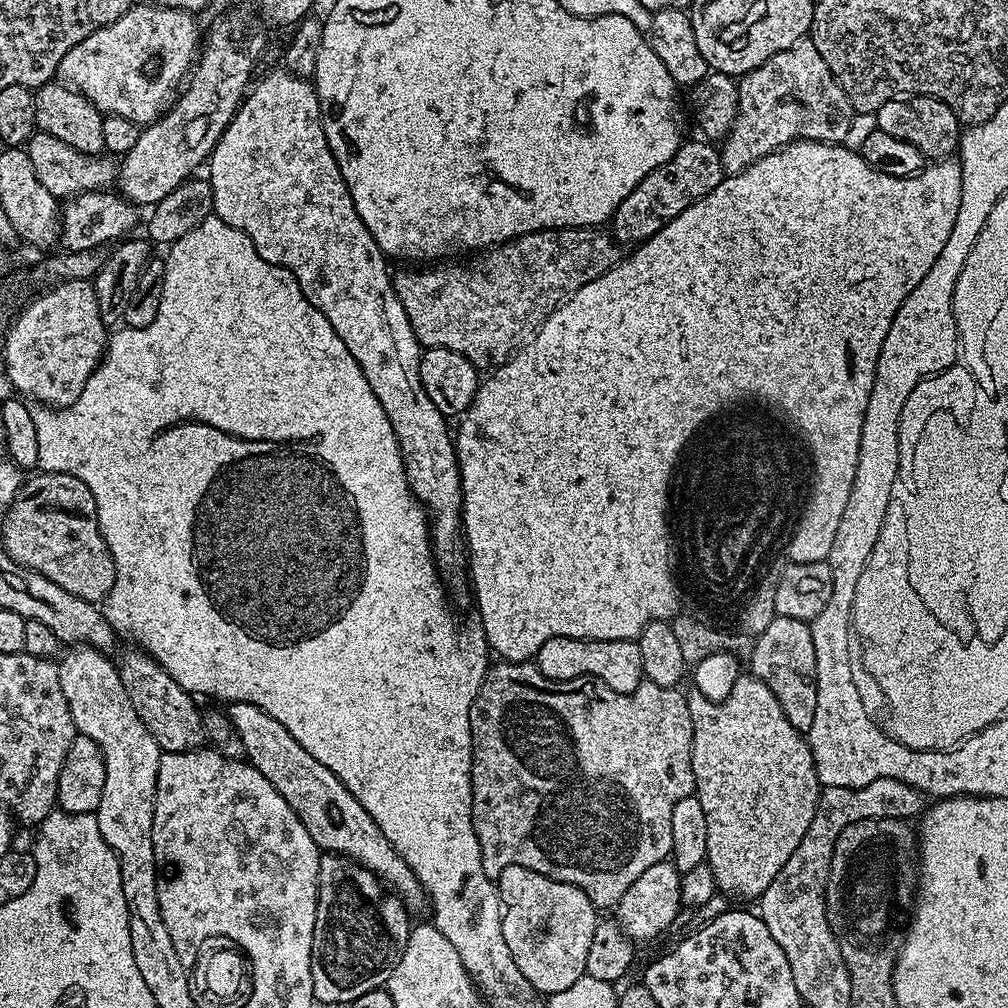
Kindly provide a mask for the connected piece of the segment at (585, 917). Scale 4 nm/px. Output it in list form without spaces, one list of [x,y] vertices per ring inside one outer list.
[[[506,866],[500,875],[498,887],[502,909],[502,938],[506,946],[510,946],[510,954],[518,970],[522,970],[522,978],[526,978],[526,982],[530,982],[530,986],[534,986],[540,994],[561,992],[566,990],[566,986],[574,986],[578,978],[585,976],[586,956],[590,942],[594,939],[598,919],[598,910],[590,898],[566,882],[546,878],[546,874],[538,874],[534,870],[526,870],[526,866]]]

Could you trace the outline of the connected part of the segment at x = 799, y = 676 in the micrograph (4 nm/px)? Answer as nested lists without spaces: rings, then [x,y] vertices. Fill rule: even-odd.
[[[776,616],[760,636],[755,637],[756,645],[750,657],[751,675],[757,676],[778,698],[782,714],[802,734],[807,734],[814,722],[814,706],[818,702],[816,689],[816,667],[814,666],[814,638],[807,620]]]

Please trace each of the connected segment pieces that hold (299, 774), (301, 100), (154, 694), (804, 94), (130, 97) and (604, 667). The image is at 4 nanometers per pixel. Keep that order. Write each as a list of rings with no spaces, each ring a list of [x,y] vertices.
[[[232,704],[226,714],[232,719],[232,725],[238,730],[238,738],[242,738],[247,763],[253,764],[267,780],[274,782],[274,790],[278,790],[278,794],[282,794],[282,798],[286,798],[286,802],[290,802],[290,810],[294,810],[294,814],[298,814],[298,818],[302,818],[302,826],[306,826],[306,830],[310,830],[310,838],[314,838],[321,853],[347,856],[355,864],[361,864],[366,870],[370,870],[375,876],[380,877],[404,901],[404,905],[408,909],[416,910],[416,908],[425,907],[424,887],[418,882],[412,867],[400,857],[398,850],[394,850],[394,846],[390,846],[386,834],[382,834],[382,830],[378,830],[378,822],[374,822],[374,818],[370,818],[370,814],[366,814],[366,810],[362,810],[362,802],[358,802],[358,798],[354,798],[354,794],[350,794],[350,790],[346,790],[346,786],[342,786],[342,782],[333,772],[326,770],[326,766],[322,766],[322,762],[318,762],[318,758],[313,758],[308,751],[302,750],[302,746],[298,746],[298,738],[293,738],[290,730],[286,730],[286,726],[282,726],[282,722],[274,722],[274,718],[270,718],[270,714],[266,714],[266,710],[253,704]]]
[[[287,70],[279,71],[266,73],[261,80],[259,77],[251,85],[244,101],[240,103],[240,109],[234,114],[230,126],[226,126],[222,138],[216,144],[216,148],[212,151],[212,155],[207,161],[206,169],[208,168],[208,173],[206,173],[206,176],[211,183],[212,193],[214,194],[212,211],[215,215],[222,218],[222,222],[234,226],[234,230],[242,230],[242,234],[246,234],[246,238],[250,238],[254,242],[254,250],[258,250],[258,254],[262,258],[266,258],[266,262],[281,264],[281,266],[290,269],[295,274],[298,286],[302,286],[302,294],[306,294],[306,298],[310,303],[318,310],[322,310],[322,314],[326,314],[330,326],[334,326],[334,334],[338,334],[338,338],[342,338],[343,347],[346,350],[350,350],[350,354],[354,354],[354,362],[358,362],[362,374],[366,374],[366,382],[370,382],[370,390],[374,390],[376,400],[382,402],[382,410],[386,412],[386,418],[390,418],[390,426],[394,426],[394,434],[398,438],[398,446],[404,459],[404,469],[406,470],[406,478],[408,479],[410,490],[415,494],[416,499],[423,504],[424,510],[428,514],[432,554],[436,557],[436,567],[441,577],[446,581],[447,587],[453,593],[455,593],[454,591],[460,592],[463,588],[466,588],[466,537],[462,531],[464,495],[460,485],[460,464],[456,461],[454,436],[450,428],[448,432],[449,421],[438,410],[438,406],[434,406],[434,402],[430,402],[430,397],[426,394],[426,390],[422,390],[422,378],[420,377],[422,346],[416,340],[414,330],[410,326],[410,318],[406,318],[406,310],[402,306],[402,302],[396,297],[396,286],[390,272],[388,276],[389,261],[386,259],[383,250],[378,246],[378,242],[374,242],[370,230],[366,230],[362,218],[358,218],[356,207],[354,206],[354,198],[350,198],[350,190],[342,178],[342,170],[338,170],[338,162],[326,142],[315,83],[311,79],[295,76],[293,72]]]
[[[128,646],[124,653],[119,653],[118,667],[122,686],[126,690],[126,698],[130,698],[130,706],[138,710],[138,718],[154,734],[154,742],[158,742],[161,753],[193,752],[206,744],[202,711],[195,704],[193,693],[187,692],[174,678],[170,678],[167,670],[155,660],[149,652],[139,646]]]
[[[810,38],[794,42],[794,46],[774,54],[766,62],[762,62],[762,66],[739,77],[736,117],[732,129],[718,148],[724,175],[738,174],[746,170],[746,166],[758,162],[758,158],[776,152],[794,140],[825,140],[828,144],[847,141],[848,131],[852,128],[852,119],[854,119],[852,103],[848,101],[842,86],[834,78],[830,66],[826,66],[826,58],[818,54],[818,46],[814,46]]]
[[[156,2],[133,3],[117,20],[91,29],[88,36],[74,46],[74,50],[69,50],[66,58],[58,62],[55,79],[82,93],[101,114],[130,118],[130,122],[141,126],[153,124],[176,103],[176,97],[194,67],[202,44],[202,32],[200,36],[196,19],[193,13],[160,7]]]
[[[550,638],[534,657],[536,669],[551,680],[573,680],[590,676],[602,681],[615,692],[632,692],[644,683],[642,650],[636,640],[579,640],[578,638]]]

